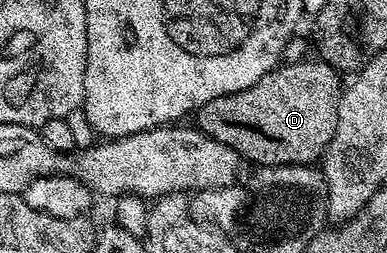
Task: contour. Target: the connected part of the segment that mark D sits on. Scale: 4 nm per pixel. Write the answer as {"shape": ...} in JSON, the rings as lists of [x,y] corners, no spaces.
{"shape":[[[319,59],[281,64],[258,83],[206,103],[194,114],[195,128],[218,143],[226,143],[256,167],[307,165],[324,156],[338,127],[341,74]]]}

